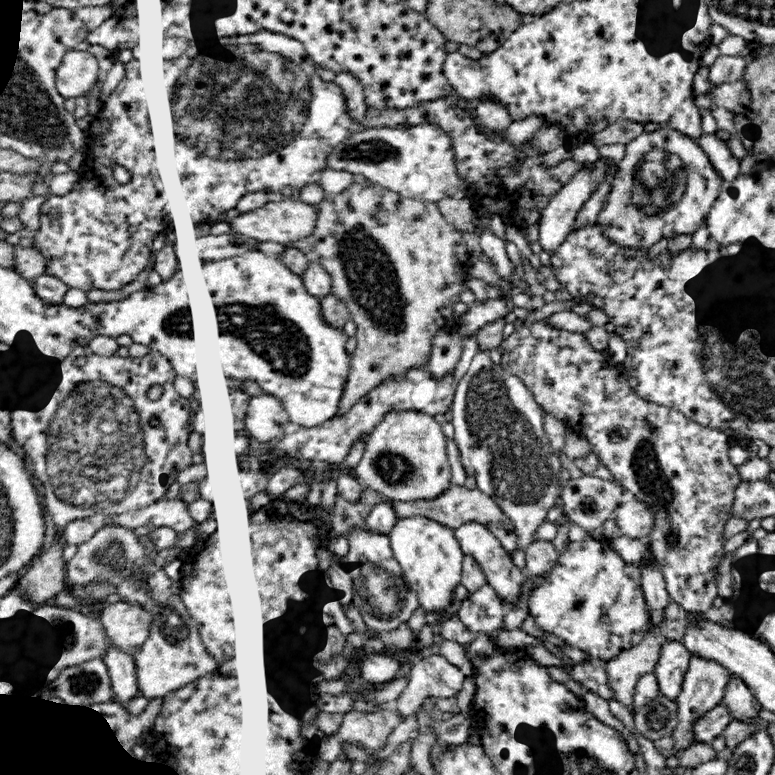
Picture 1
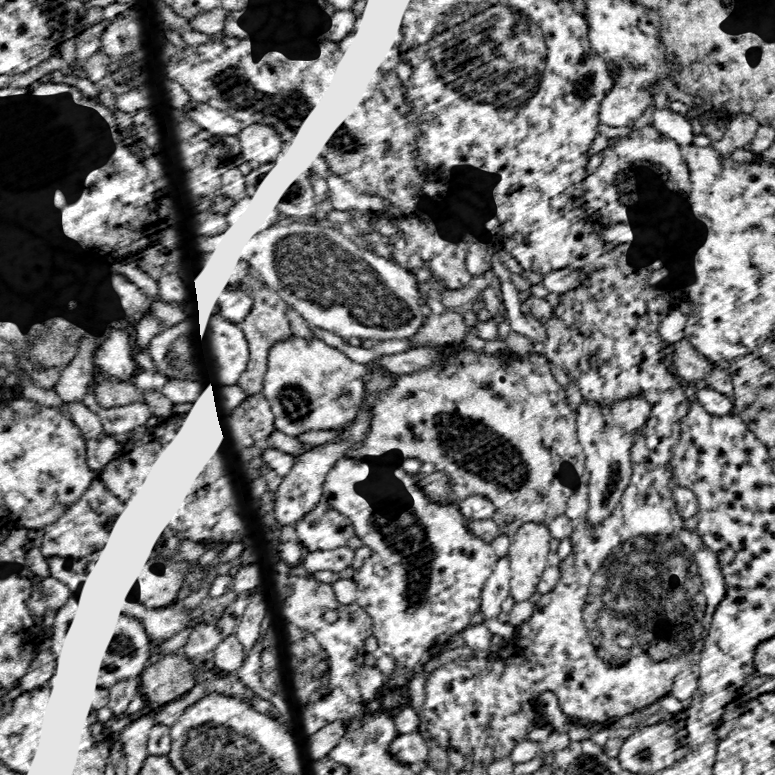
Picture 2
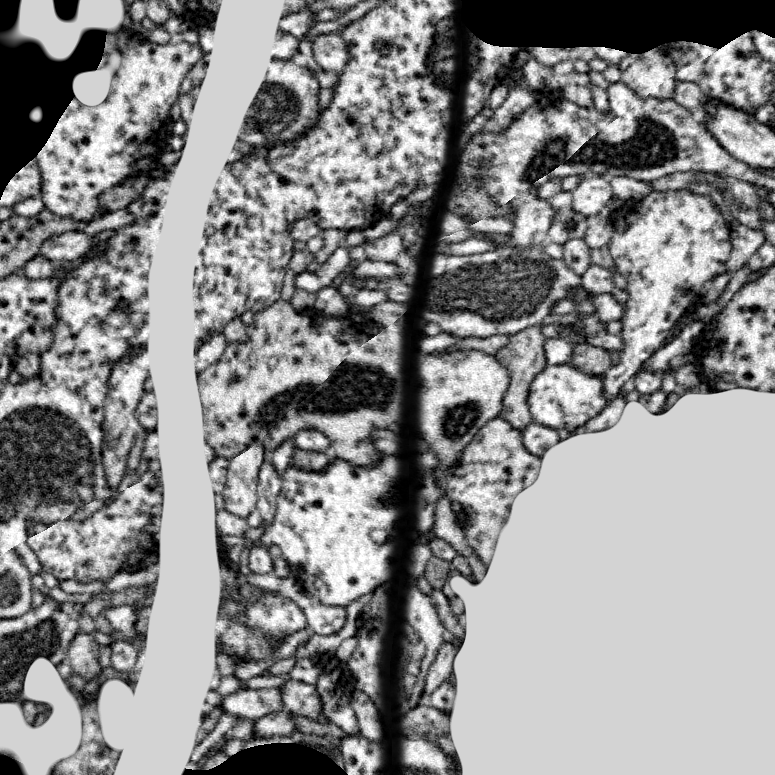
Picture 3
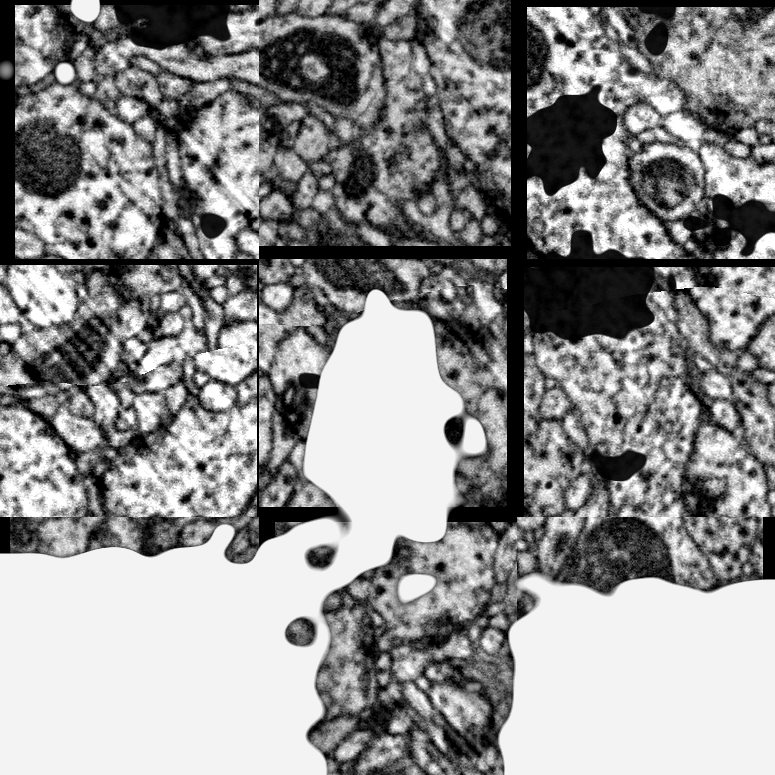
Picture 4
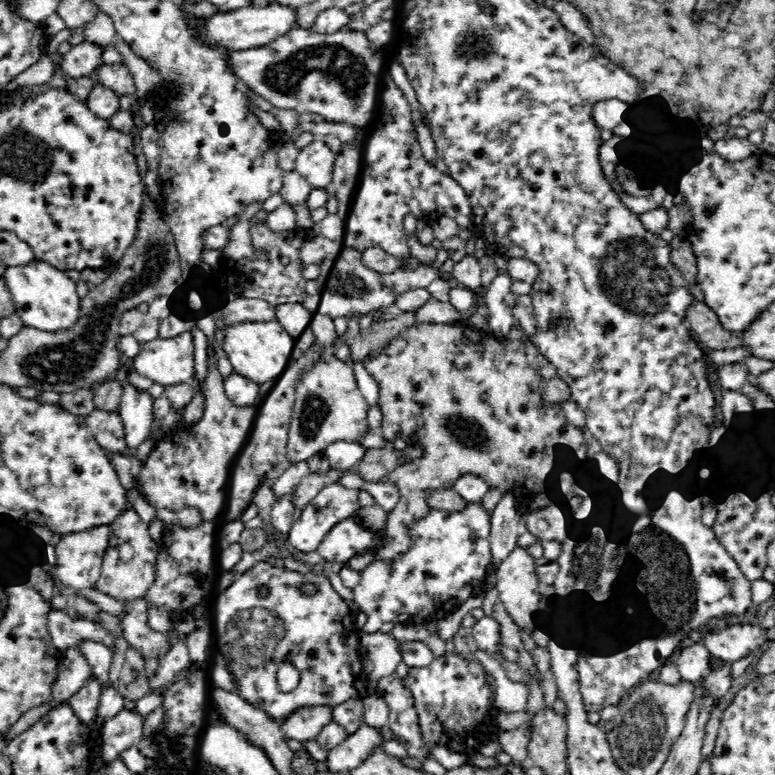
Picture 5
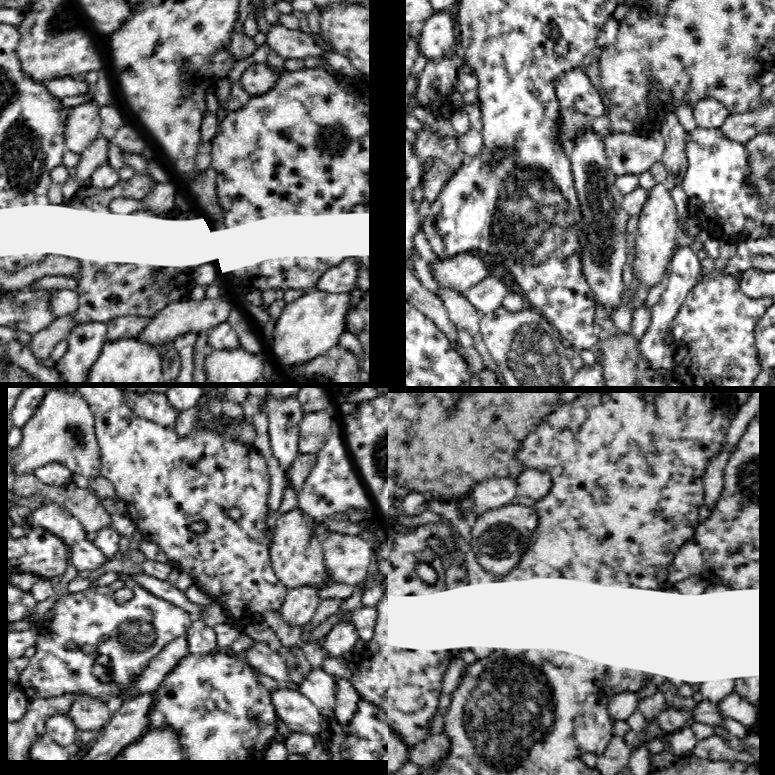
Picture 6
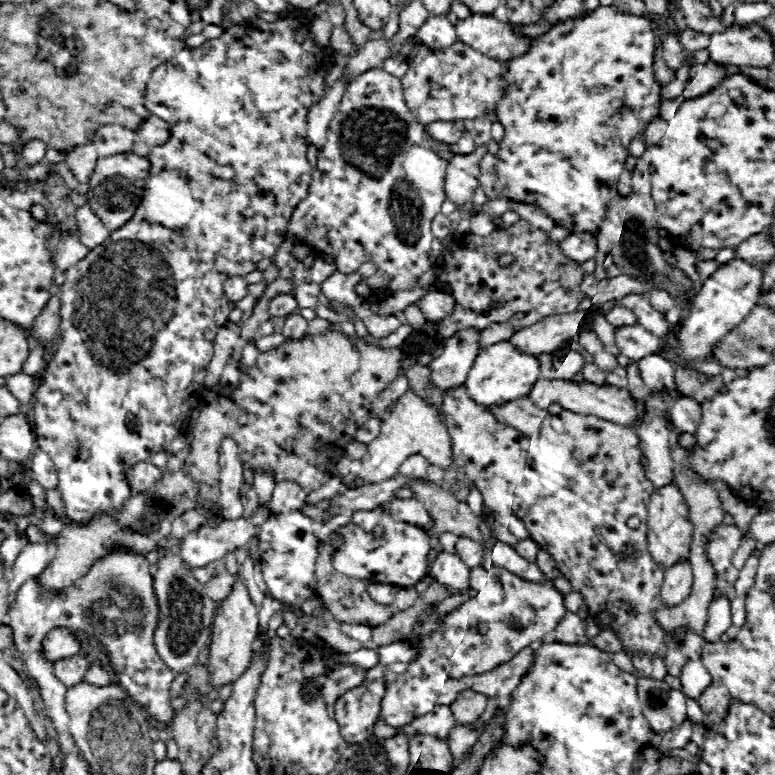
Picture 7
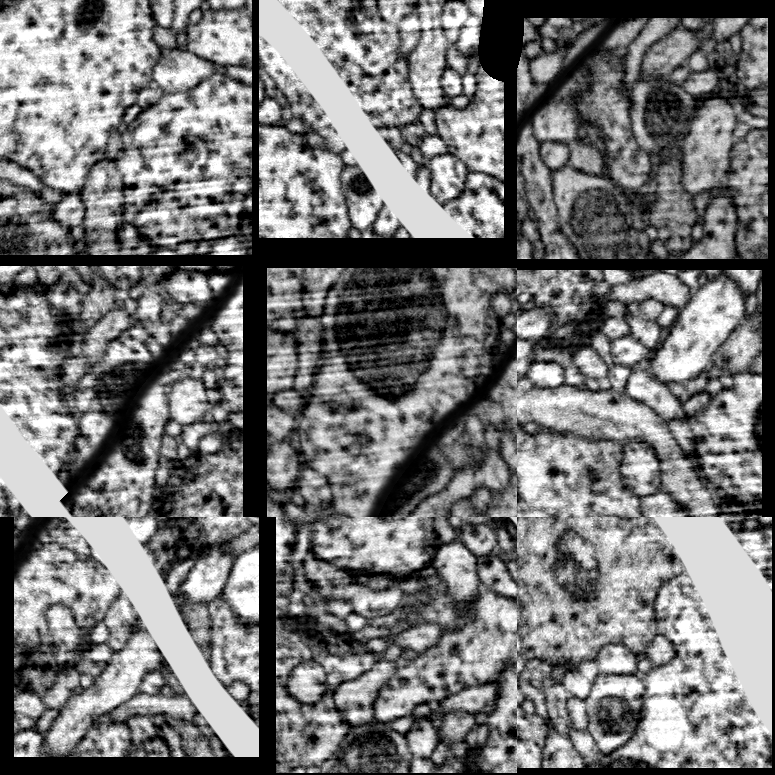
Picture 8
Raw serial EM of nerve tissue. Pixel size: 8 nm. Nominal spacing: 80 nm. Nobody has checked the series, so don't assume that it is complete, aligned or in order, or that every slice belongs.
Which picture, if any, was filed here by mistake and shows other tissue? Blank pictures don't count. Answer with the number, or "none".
none

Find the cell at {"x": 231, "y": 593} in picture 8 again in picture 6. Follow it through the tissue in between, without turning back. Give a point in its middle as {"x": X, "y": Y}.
{"x": 123, "y": 371}

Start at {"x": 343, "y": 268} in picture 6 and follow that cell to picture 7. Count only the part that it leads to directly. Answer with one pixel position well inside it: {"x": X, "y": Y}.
{"x": 760, "y": 250}

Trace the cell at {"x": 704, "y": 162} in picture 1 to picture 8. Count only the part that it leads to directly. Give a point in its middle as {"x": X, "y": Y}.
{"x": 616, "y": 705}

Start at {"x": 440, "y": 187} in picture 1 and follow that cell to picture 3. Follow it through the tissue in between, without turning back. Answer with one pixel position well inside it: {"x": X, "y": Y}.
{"x": 126, "y": 388}

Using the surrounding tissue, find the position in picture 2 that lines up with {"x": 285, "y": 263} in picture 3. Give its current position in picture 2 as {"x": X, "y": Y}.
{"x": 551, "y": 317}

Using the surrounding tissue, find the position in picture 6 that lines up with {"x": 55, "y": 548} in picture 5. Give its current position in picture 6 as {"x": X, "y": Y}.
{"x": 367, "y": 545}

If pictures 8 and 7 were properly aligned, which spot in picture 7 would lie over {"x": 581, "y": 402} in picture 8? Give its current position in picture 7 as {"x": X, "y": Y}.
{"x": 595, "y": 390}

